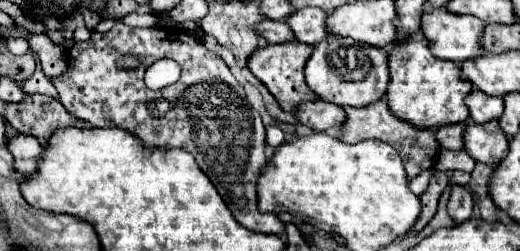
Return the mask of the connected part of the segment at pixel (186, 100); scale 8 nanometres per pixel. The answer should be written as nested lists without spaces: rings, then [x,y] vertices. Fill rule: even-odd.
[[[115,22],[115,26],[105,32],[93,32],[87,42],[75,42],[73,48],[67,52],[67,70],[61,76],[51,78],[53,86],[59,92],[59,102],[67,108],[67,112],[75,114],[89,122],[91,126],[99,128],[123,128],[135,134],[145,146],[153,148],[183,148],[197,160],[199,168],[207,174],[213,182],[225,204],[229,206],[233,218],[247,230],[259,234],[285,234],[285,224],[279,220],[277,214],[261,214],[257,208],[257,178],[261,168],[267,164],[265,158],[265,128],[257,110],[251,108],[243,86],[231,74],[223,58],[211,50],[207,50],[197,40],[181,40],[179,32],[167,28],[131,28],[123,22]],[[121,54],[135,54],[141,58],[139,68],[135,70],[119,70],[115,66]],[[171,58],[175,60],[183,74],[177,84],[167,86],[163,90],[149,90],[143,82],[145,68],[149,68],[155,60]]]

